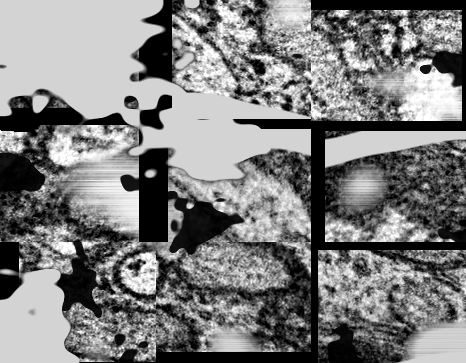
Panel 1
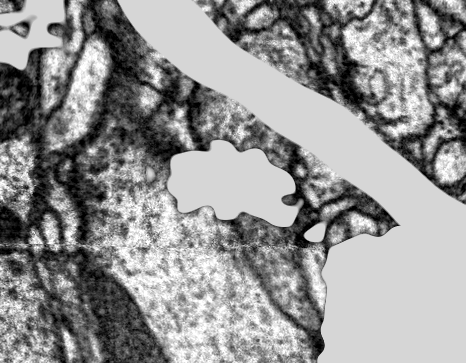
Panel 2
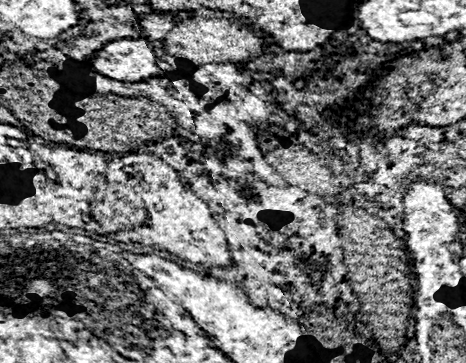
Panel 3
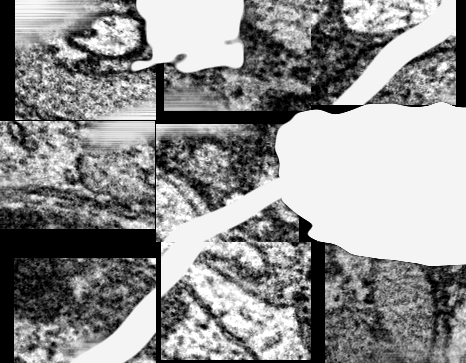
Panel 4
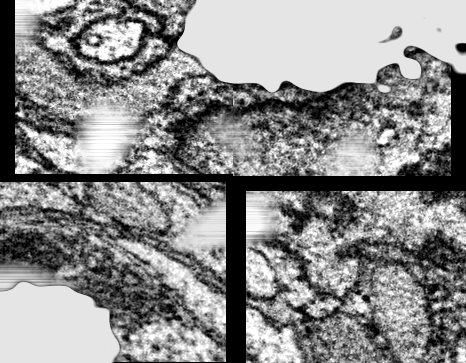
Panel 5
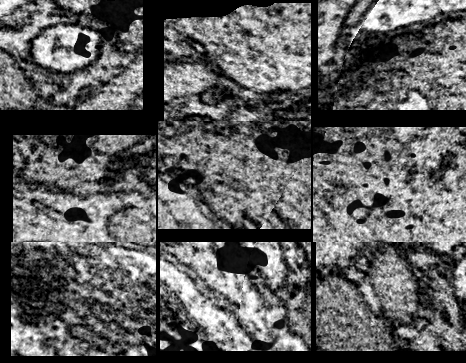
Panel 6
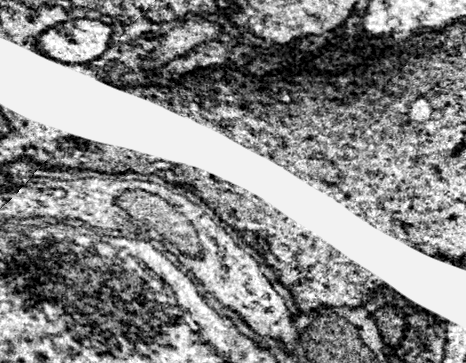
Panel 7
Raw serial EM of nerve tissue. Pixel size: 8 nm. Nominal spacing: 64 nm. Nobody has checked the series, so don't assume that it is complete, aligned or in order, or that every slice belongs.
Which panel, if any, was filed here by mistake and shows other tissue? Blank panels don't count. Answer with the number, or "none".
2

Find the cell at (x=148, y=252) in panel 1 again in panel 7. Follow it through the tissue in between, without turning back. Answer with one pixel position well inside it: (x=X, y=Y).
(x=73, y=42)

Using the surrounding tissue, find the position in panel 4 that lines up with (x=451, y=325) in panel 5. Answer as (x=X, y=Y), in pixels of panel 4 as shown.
(x=454, y=318)

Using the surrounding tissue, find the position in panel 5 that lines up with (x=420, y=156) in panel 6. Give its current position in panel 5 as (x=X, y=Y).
(x=399, y=163)

